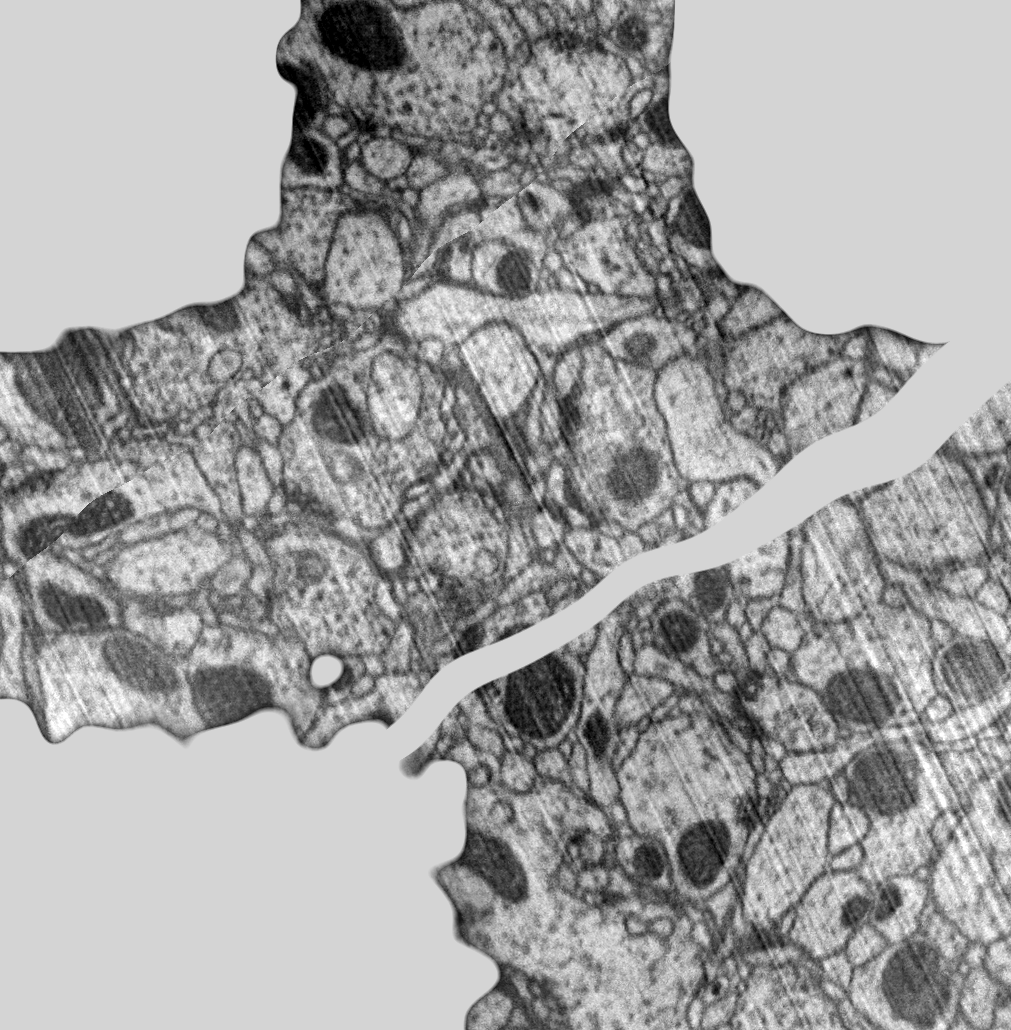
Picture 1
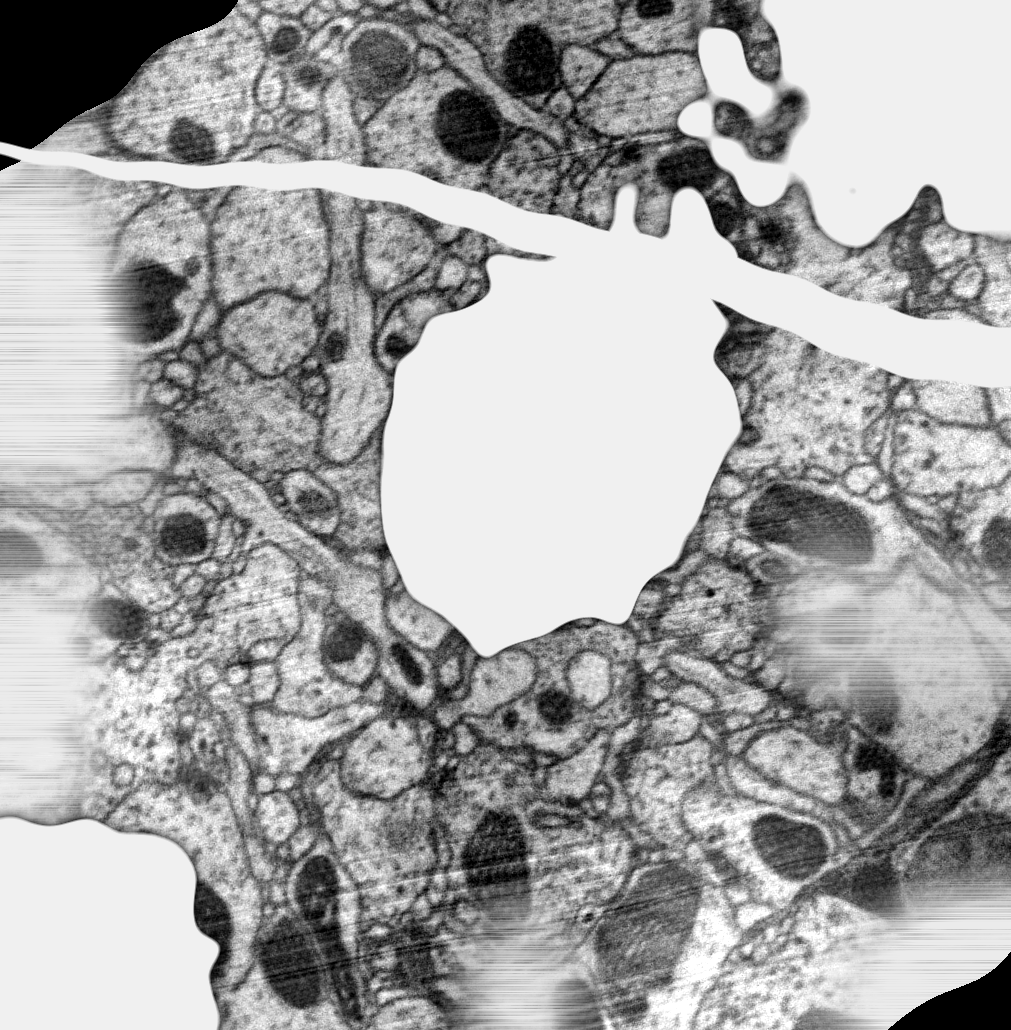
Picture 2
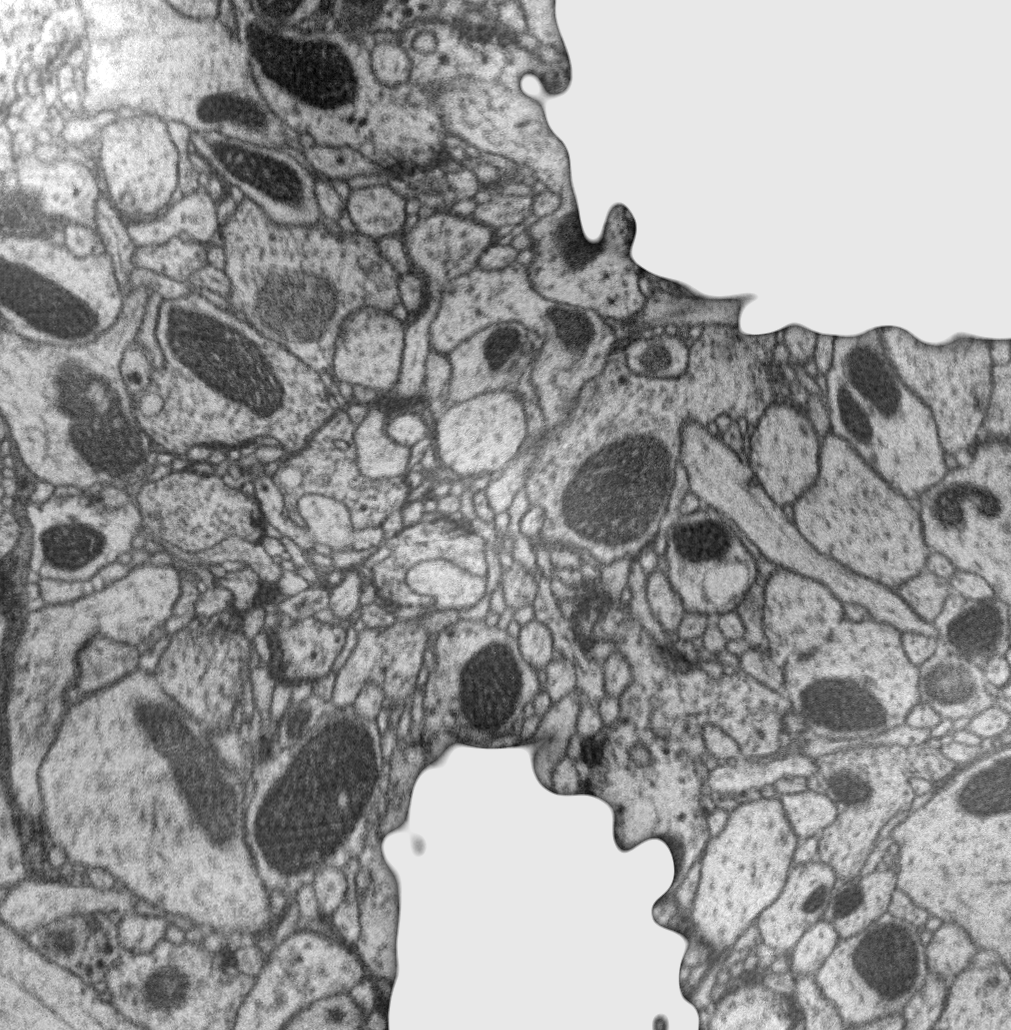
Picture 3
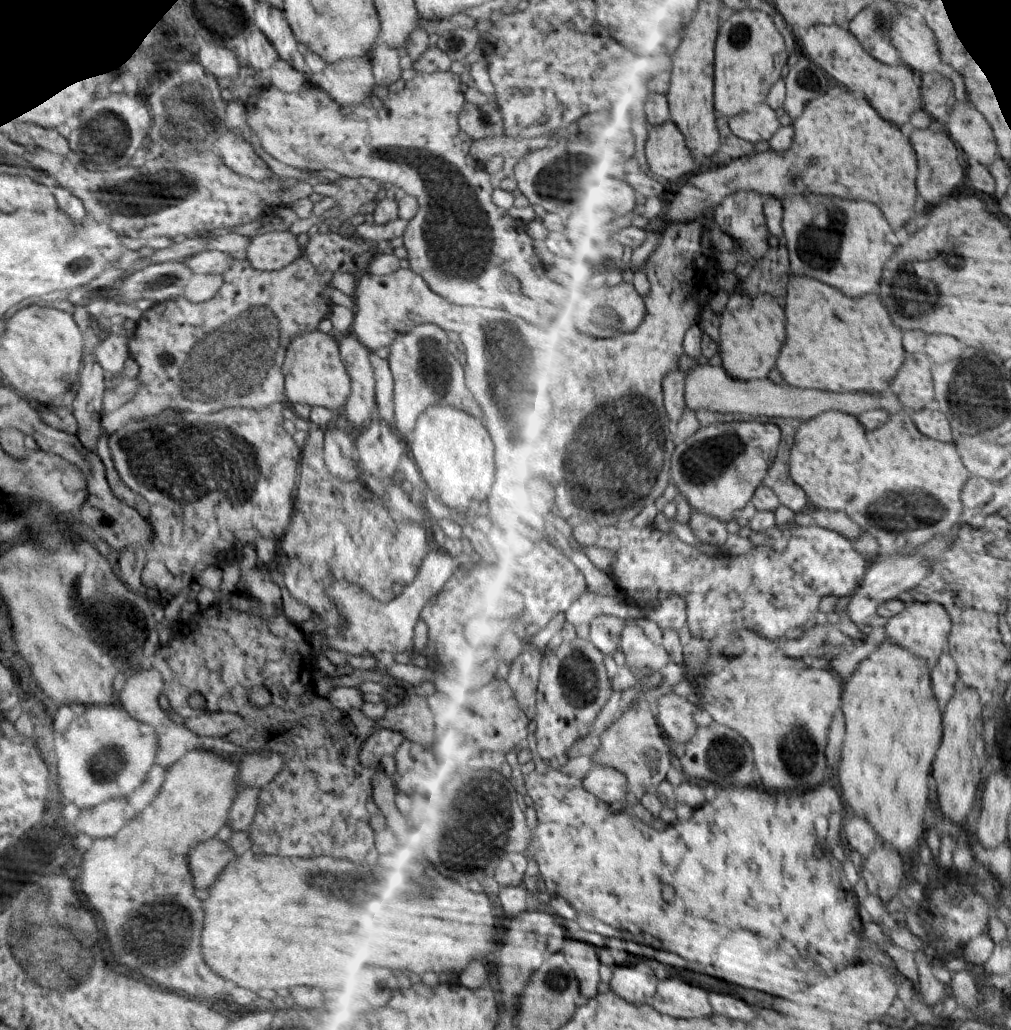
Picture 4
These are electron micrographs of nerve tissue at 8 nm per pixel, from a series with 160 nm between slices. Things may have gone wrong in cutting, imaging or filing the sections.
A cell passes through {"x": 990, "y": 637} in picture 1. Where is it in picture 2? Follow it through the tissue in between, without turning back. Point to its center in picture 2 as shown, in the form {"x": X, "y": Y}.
{"x": 359, "y": 398}

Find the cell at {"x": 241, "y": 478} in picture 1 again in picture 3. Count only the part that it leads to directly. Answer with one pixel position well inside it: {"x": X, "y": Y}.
{"x": 237, "y": 549}

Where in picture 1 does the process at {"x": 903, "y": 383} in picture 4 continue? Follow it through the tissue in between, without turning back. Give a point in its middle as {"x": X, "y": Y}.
{"x": 965, "y": 581}

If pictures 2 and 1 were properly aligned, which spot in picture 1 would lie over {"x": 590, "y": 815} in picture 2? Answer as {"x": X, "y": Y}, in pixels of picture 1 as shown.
{"x": 192, "y": 413}

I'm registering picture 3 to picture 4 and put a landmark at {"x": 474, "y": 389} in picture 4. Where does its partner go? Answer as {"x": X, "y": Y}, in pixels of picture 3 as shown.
{"x": 523, "y": 390}

